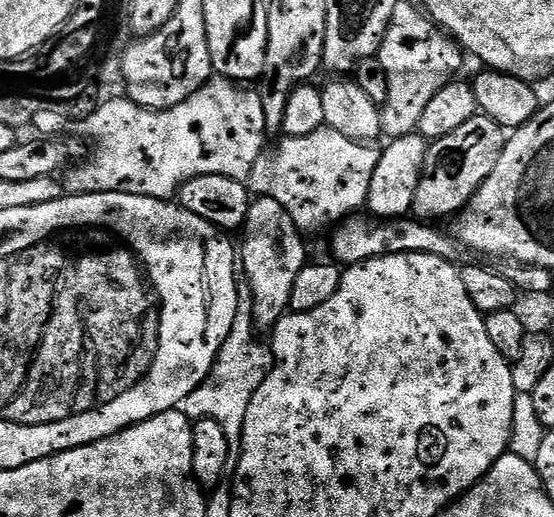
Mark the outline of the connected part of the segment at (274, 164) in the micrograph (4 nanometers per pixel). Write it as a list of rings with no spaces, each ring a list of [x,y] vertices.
[[[321,127],[313,133],[302,137],[285,136],[277,145],[266,147],[251,170],[247,187],[254,197],[270,196],[295,222],[302,233],[321,232],[324,228],[332,229],[348,220],[354,214],[360,213],[366,207],[371,186],[371,174],[375,174],[375,166],[379,162],[381,152],[368,143],[343,138],[339,130]]]

